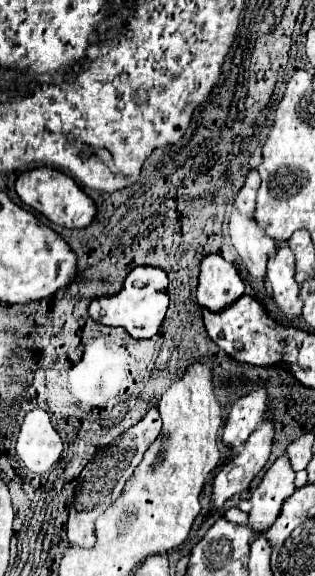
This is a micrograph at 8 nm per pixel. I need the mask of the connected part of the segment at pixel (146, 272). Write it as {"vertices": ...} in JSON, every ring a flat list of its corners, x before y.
{"vertices":[[136,267,132,269,132,273,126,277,124,287,118,295,110,295,110,297,98,297,92,305,90,305,90,317,102,325,110,325,110,327,124,327,130,337,134,339,150,339,158,333,162,319,166,315,168,309,168,277,162,269,158,267]]}

